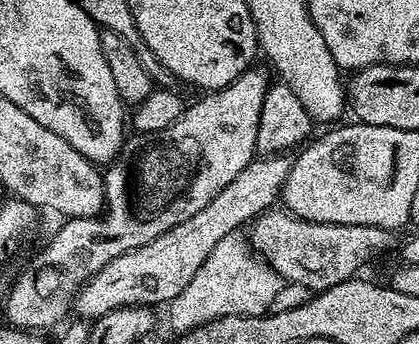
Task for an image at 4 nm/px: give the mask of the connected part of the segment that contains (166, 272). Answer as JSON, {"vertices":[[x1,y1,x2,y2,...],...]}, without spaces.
{"vertices":[[287,154,255,158,236,175,235,180,230,181,204,209,200,209,188,221,180,222,147,245,113,258,79,288,72,301,73,310,79,314,77,316,93,321,116,308,156,307,158,303,164,305,175,299,191,283,192,277,220,238,239,230,240,225,251,222,279,200,292,163,293,158]]}

